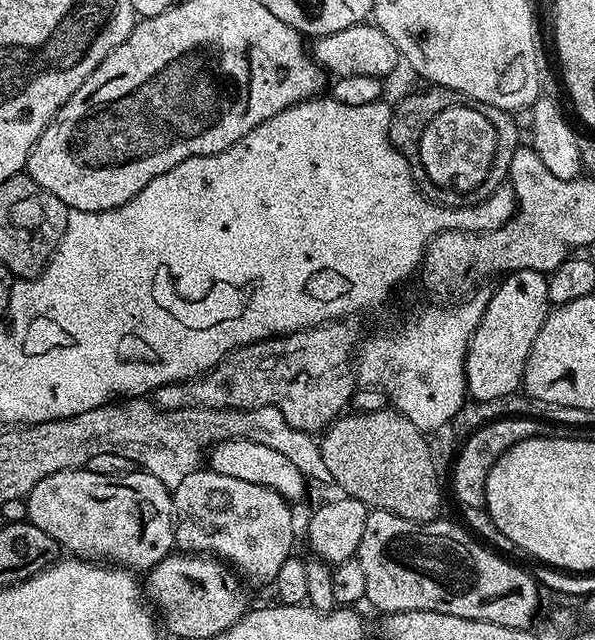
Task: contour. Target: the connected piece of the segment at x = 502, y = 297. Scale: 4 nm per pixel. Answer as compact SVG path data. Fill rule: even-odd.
M522 269L516 273L506 274L503 281L487 299L487 306L481 315L481 323L471 336L467 348L465 375L467 376L467 392L479 401L499 401L510 393L519 393L523 384L525 363L529 359L529 351L533 351L533 339L537 339L537 331L545 323L549 312L549 287L547 277L532 269Z

